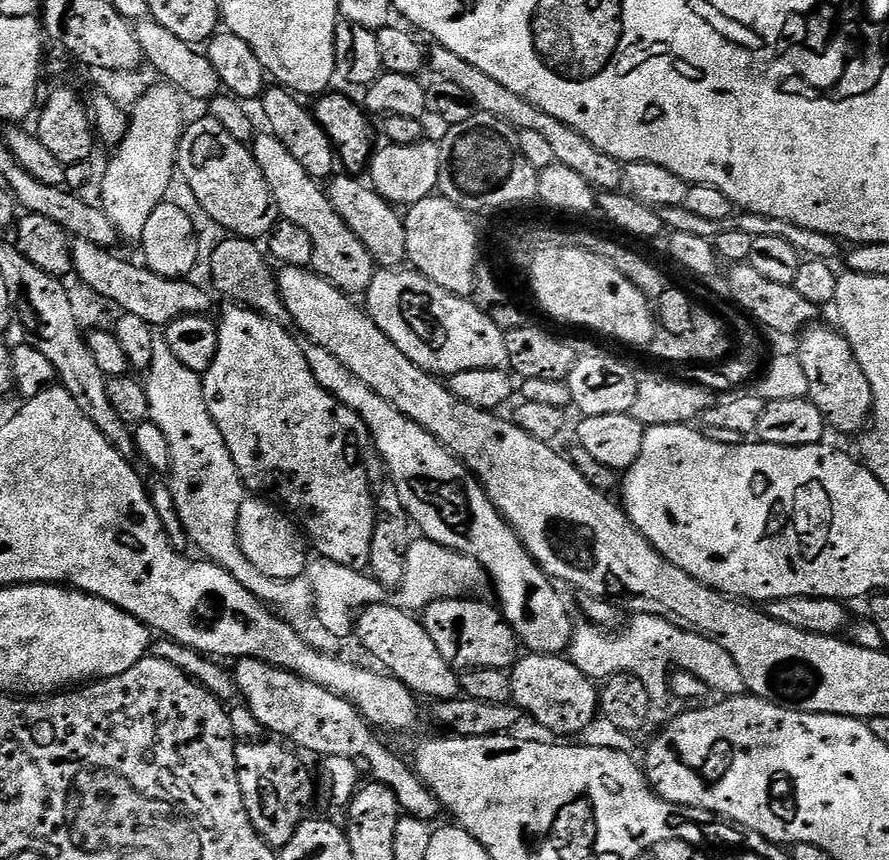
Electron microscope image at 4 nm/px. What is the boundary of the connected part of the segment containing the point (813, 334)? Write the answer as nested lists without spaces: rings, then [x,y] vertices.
[[[809,327],[798,340],[800,342],[798,357],[809,383],[807,399],[811,400],[814,406],[818,406],[825,425],[831,431],[833,428],[836,432],[863,433],[872,414],[870,378],[866,378],[866,370],[862,370],[843,332],[835,327],[832,327],[833,329],[818,327]]]

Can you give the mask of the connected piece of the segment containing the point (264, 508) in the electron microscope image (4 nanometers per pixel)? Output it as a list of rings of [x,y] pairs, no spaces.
[[[246,498],[242,501],[238,510],[236,537],[240,540],[242,554],[246,554],[249,562],[262,575],[272,580],[287,581],[299,580],[305,575],[305,569],[310,563],[310,556],[304,553],[305,537],[301,529],[275,503],[264,498]]]

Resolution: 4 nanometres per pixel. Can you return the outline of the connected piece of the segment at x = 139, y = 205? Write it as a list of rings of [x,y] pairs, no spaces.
[[[157,84],[149,87],[139,101],[132,107],[129,115],[129,126],[126,135],[117,145],[116,154],[109,162],[102,178],[100,207],[110,222],[114,223],[117,235],[124,239],[139,243],[142,239],[146,223],[161,202],[165,201],[169,186],[176,176],[176,155],[179,152],[180,139],[183,136],[184,117],[183,101],[178,92],[169,85]]]

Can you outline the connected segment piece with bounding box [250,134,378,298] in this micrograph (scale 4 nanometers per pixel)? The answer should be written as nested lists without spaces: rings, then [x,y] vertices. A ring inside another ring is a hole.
[[[271,134],[263,135],[257,135],[252,140],[252,157],[254,162],[258,162],[258,170],[262,170],[262,178],[266,178],[266,186],[270,186],[279,219],[294,222],[294,226],[310,234],[310,242],[314,242],[311,271],[345,296],[363,297],[378,271],[366,246],[362,246],[362,242],[348,229],[346,222],[342,222],[334,206],[330,206],[328,193],[322,187],[321,181],[306,174],[306,170],[302,170],[302,166],[294,159],[294,154],[290,154],[290,150],[286,150],[286,146],[278,142],[278,138]]]

